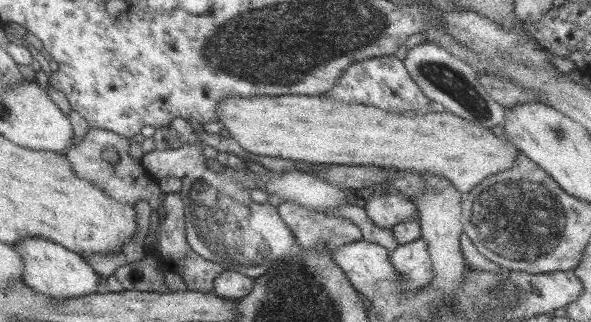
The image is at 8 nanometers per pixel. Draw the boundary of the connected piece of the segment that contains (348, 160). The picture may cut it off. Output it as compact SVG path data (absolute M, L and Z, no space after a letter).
M251 95L251 97L227 97L217 105L222 126L249 153L306 161L312 164L349 166L379 166L398 170L430 172L443 176L461 193L469 193L487 176L511 169L521 155L518 149L506 141L499 131L471 123L451 112L419 113L413 111L391 112L363 103L337 102L329 96L310 95Z

